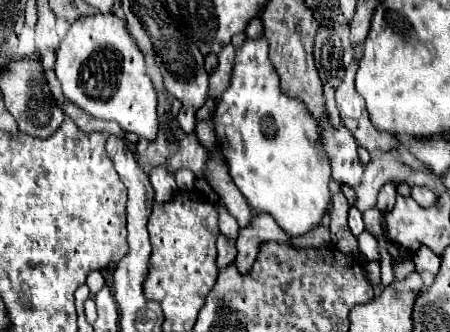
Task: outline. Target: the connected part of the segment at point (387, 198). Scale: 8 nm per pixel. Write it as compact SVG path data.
M388 184L380 190L378 194L378 210L380 212L390 212L394 206L394 198L396 198L396 186Z

